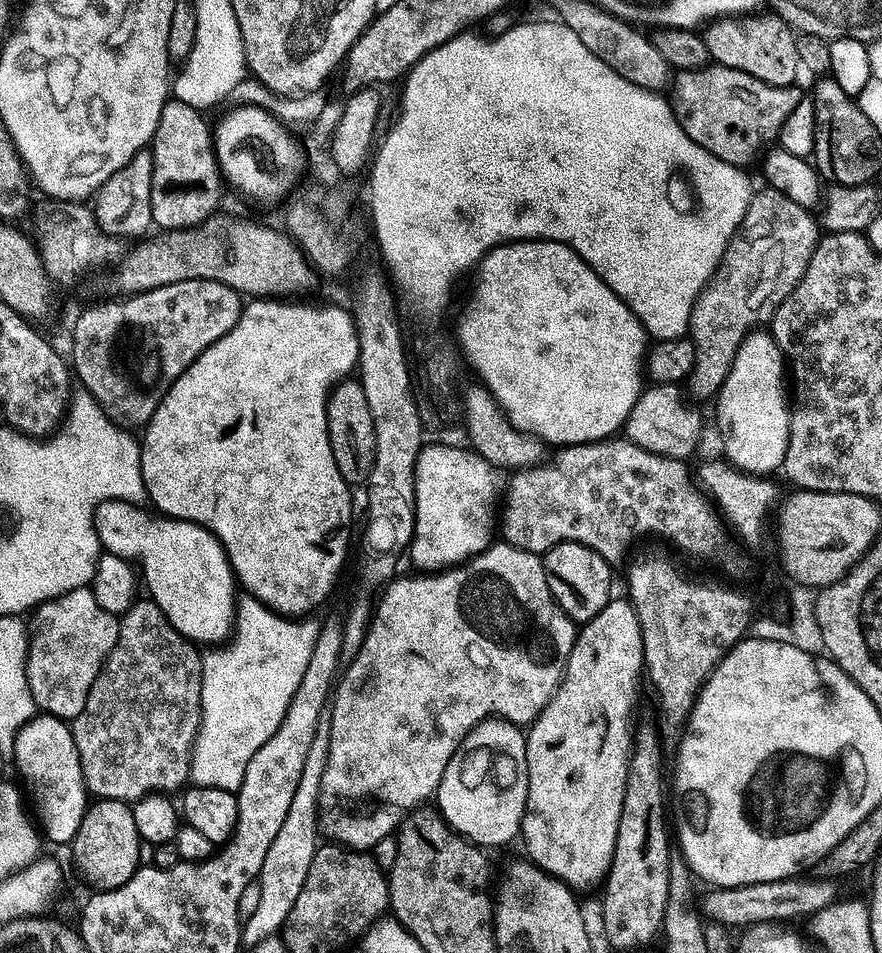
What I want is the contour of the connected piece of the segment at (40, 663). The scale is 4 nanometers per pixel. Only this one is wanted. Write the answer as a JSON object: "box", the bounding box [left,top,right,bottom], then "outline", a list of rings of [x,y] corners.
{"box":[28,587,121,717],"outline":[[[91,587],[74,589],[64,596],[48,603],[41,604],[35,609],[32,622],[30,621],[30,643],[28,645],[28,680],[37,705],[45,713],[63,717],[71,708],[83,709],[85,700],[91,693],[101,672],[108,663],[108,656],[115,650],[119,642],[121,621],[115,615],[107,613],[98,604]]]}

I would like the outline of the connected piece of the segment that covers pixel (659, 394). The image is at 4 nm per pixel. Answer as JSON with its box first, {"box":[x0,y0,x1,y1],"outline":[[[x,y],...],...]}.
{"box":[627,384,704,461],"outline":[[[657,384],[649,387],[628,415],[627,439],[652,454],[691,461],[691,456],[695,454],[696,447],[704,436],[704,416],[684,401],[684,390],[678,384]]]}

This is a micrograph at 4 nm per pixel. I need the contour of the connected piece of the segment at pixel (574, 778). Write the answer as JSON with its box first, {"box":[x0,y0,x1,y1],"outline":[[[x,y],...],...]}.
{"box":[522,598,646,890],"outline":[[[619,598],[613,599],[606,606],[606,610],[602,610],[602,614],[598,614],[589,624],[583,625],[579,629],[576,644],[572,648],[572,653],[568,659],[566,665],[566,671],[561,679],[559,688],[556,689],[556,694],[553,696],[552,701],[549,702],[546,707],[544,707],[543,712],[541,712],[540,717],[536,720],[536,723],[531,725],[530,731],[527,733],[528,741],[528,770],[529,770],[529,800],[528,808],[526,810],[526,815],[524,817],[524,822],[522,824],[522,838],[523,841],[526,840],[526,846],[530,856],[528,856],[529,861],[533,863],[537,868],[540,868],[542,871],[547,872],[549,875],[553,876],[556,879],[559,879],[561,882],[567,884],[567,886],[581,890],[580,888],[588,886],[597,881],[599,883],[606,875],[609,869],[612,866],[613,854],[616,852],[617,846],[617,836],[618,830],[621,826],[622,810],[624,809],[625,804],[625,792],[626,786],[629,782],[629,762],[632,760],[632,749],[634,747],[634,723],[632,724],[632,711],[636,708],[636,691],[640,688],[640,676],[642,680],[642,673],[645,671],[646,665],[644,663],[644,625],[640,623],[640,616],[636,613],[635,608],[632,607],[631,603],[627,599],[619,600]]]}

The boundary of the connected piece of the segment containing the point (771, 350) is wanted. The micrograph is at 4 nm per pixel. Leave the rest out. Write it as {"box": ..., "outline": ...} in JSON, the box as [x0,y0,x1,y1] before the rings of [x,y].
{"box":[714,342,792,474],"outline":[[[745,342],[740,345],[740,349],[736,351],[736,357],[732,362],[732,368],[728,371],[728,376],[724,379],[724,384],[721,385],[719,392],[714,397],[716,403],[716,428],[720,431],[720,448],[723,459],[731,464],[733,468],[739,468],[740,471],[749,474],[772,474],[775,470],[783,469],[784,459],[788,453],[790,446],[790,430],[792,429],[792,410],[790,407],[790,388],[786,383],[786,361],[784,355],[781,354],[779,346],[775,342],[767,342],[768,344],[752,344],[753,342]]]}

